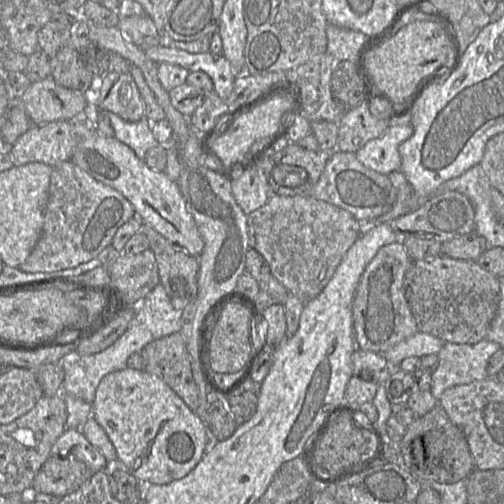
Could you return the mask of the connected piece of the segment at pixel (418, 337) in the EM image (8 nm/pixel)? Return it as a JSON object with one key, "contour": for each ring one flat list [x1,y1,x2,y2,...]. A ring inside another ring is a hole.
{"contour":[[418,331,382,355,392,368,397,369,405,358,412,356,421,358,429,354,438,354,444,344,441,339]]}

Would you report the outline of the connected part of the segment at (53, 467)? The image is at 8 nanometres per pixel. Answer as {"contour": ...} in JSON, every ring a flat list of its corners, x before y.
{"contour":[[50,455,35,475,31,488,35,492,63,497,81,487,93,473,77,459]]}

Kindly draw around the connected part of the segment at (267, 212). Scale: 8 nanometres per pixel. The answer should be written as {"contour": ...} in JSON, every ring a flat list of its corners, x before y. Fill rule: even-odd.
{"contour":[[271,195,268,201,258,208,257,210,248,214,247,217,247,227,248,227,248,237,249,237,249,247,254,248,258,251,263,258,266,260,268,265,270,266,271,274,275,277,283,286,295,297,299,298,303,303,307,303,308,301,315,298,320,292,324,289,324,287,328,284,330,279,332,278,335,270,338,265,344,258,346,252,353,245,356,239,359,237,361,232,364,229,362,223,356,220,351,213,348,211,327,203,322,200,315,199,309,195,295,195,295,196,280,196,280,195]]}

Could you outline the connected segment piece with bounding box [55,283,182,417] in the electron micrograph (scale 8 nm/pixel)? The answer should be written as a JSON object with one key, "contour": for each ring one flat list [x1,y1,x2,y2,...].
{"contour":[[158,283,142,300,142,302,136,308,136,314,131,320,127,330,121,335,112,345,106,349,91,355,80,356,75,350,67,355,65,355,59,362,55,364,60,364,64,370,64,381,62,384,61,394,70,394,85,402,91,404,91,416,92,417,92,402,95,398,95,392,97,386,99,385,101,379,114,371,122,370,127,367,127,359,133,353,140,353,142,348,149,342,168,336,175,332,181,331,181,313,182,311,177,311,168,295,165,292,162,284]]}

